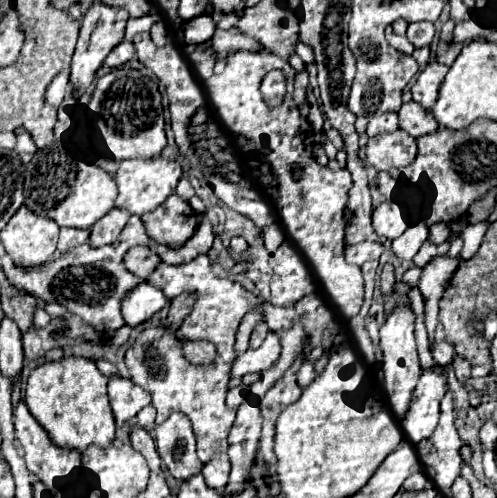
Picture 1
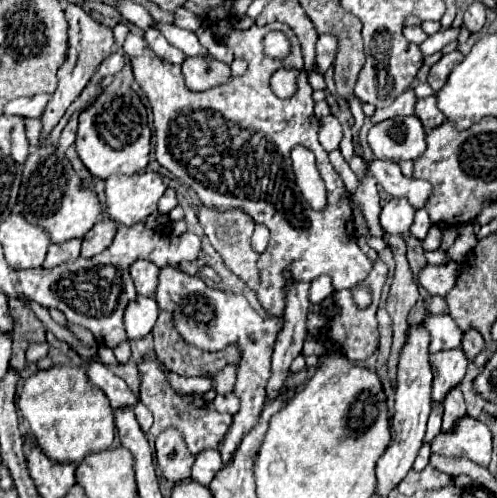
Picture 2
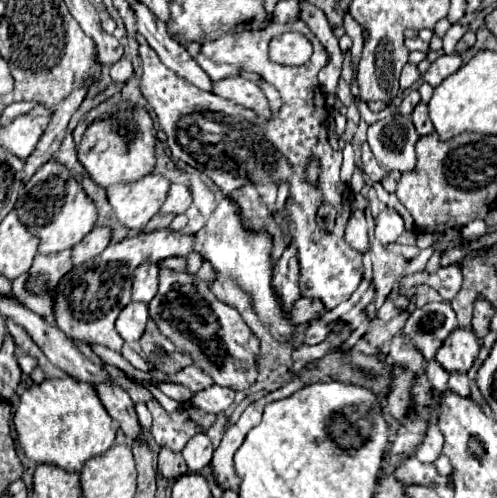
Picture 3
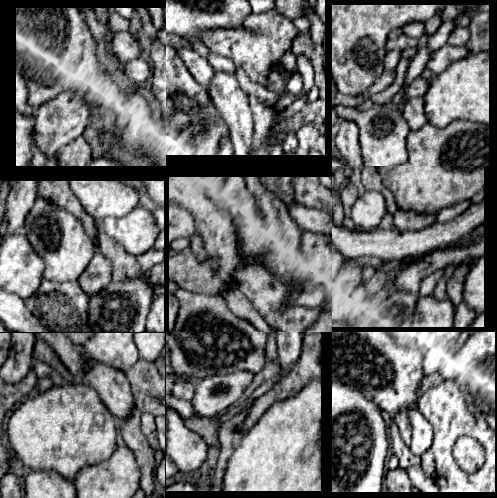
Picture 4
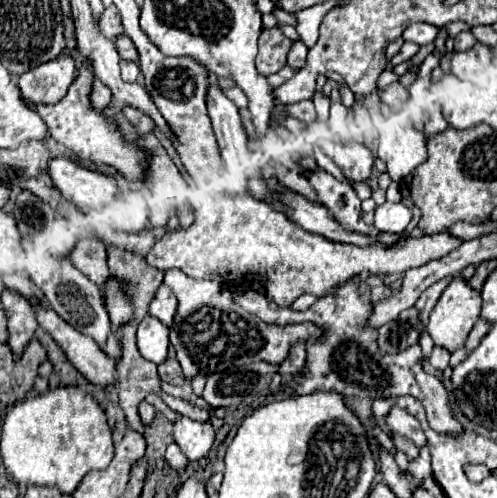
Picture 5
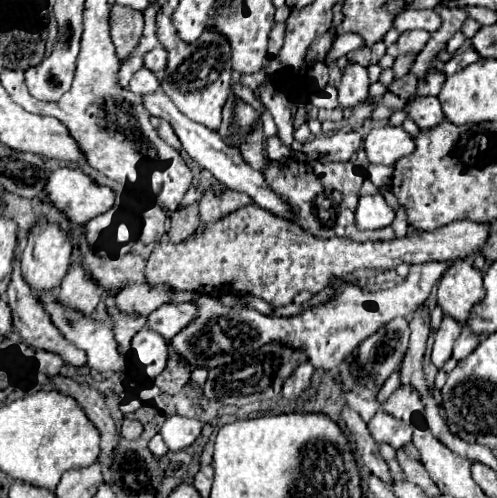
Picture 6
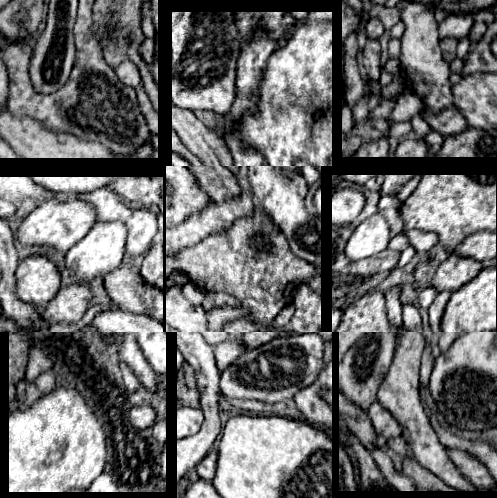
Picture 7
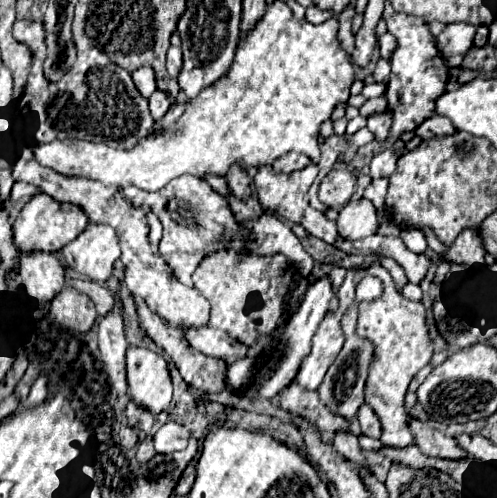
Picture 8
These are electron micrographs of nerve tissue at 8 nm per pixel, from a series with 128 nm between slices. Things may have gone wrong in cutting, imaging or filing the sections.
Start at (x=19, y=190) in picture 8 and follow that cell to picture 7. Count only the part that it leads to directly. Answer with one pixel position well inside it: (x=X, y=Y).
(x=4, y=209)

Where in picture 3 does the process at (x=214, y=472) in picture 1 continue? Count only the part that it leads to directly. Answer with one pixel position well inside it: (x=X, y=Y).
(x=198, y=451)

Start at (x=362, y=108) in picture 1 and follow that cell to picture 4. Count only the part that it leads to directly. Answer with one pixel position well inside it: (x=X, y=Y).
(x=355, y=25)

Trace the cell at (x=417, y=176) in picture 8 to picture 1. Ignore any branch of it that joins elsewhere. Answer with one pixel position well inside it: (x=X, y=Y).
(x=455, y=168)

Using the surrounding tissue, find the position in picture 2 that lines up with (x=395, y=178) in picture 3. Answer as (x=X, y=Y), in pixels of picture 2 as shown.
(x=401, y=171)

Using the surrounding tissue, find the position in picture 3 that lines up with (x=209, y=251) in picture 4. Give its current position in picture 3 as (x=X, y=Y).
(x=204, y=232)

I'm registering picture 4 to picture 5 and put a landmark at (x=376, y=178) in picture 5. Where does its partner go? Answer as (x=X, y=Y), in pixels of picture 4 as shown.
(x=348, y=170)

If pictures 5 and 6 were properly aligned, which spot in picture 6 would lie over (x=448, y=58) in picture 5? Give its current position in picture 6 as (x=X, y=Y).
(x=454, y=44)

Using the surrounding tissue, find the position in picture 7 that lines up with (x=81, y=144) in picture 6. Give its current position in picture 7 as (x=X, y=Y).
(x=71, y=143)

